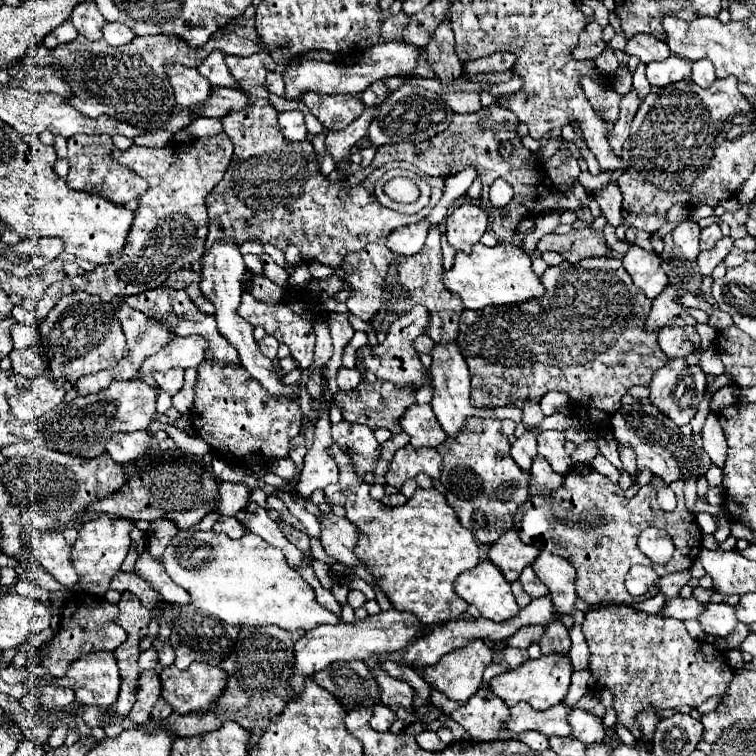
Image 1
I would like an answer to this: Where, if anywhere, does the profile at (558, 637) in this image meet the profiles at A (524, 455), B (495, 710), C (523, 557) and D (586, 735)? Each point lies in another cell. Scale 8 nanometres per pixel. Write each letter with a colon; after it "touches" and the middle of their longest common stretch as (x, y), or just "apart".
A: apart
B: apart
C: apart
D: apart

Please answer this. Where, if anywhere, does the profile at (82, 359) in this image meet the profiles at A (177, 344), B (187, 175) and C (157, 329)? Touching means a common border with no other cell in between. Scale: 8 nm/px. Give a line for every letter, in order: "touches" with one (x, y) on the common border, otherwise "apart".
A: apart
B: touches (101, 300)
C: touches (121, 331)

